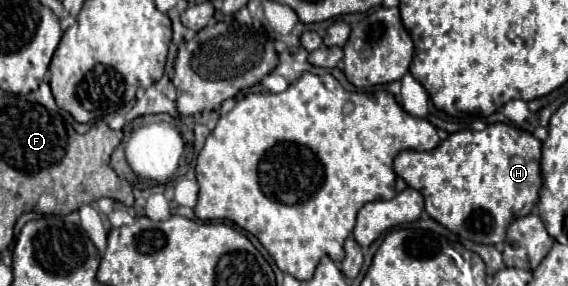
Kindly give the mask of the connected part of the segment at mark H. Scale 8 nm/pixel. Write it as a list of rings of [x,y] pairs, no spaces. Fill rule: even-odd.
[[[505,123],[487,125],[483,131],[457,131],[451,133],[439,147],[431,151],[401,151],[395,157],[393,171],[405,179],[405,183],[425,197],[425,211],[437,223],[447,227],[451,233],[461,235],[473,243],[497,245],[505,239],[507,227],[517,217],[515,205],[521,205],[521,217],[529,215],[539,199],[541,187],[541,141],[531,133]]]

